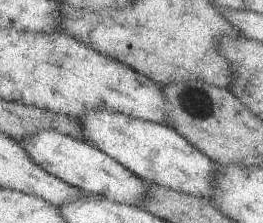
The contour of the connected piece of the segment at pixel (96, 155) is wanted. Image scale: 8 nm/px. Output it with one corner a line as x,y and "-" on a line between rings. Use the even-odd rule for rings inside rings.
48,130
40,137
33,136
32,140
23,140
21,144
32,155
34,162
49,174
86,193
105,196
113,202
137,207
141,207
149,194
149,190
145,190
146,182
143,179
91,142
80,141
56,130

